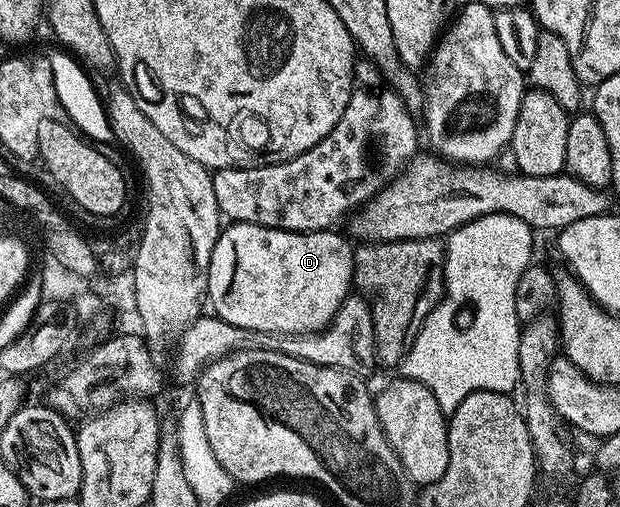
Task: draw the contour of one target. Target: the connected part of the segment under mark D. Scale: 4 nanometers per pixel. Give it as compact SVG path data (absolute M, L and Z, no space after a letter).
M236 221L230 222L228 226L229 228L227 228L226 226L224 230L220 232L218 240L215 241L214 251L211 253L210 261L207 266L207 295L209 299L213 298L213 307L218 311L218 313L216 312L216 314L220 316L222 320L225 320L227 323L232 323L236 327L245 328L248 331L256 331L260 333L272 333L271 331L278 331L278 336L281 337L294 336L297 334L315 334L316 331L325 330L325 328L328 327L329 323L332 322L333 318L336 317L337 311L343 305L345 299L350 296L355 287L355 247L353 251L352 245L349 244L348 241L340 235L340 230L330 229L328 231L284 231L283 229L279 229L278 227L261 227L260 225L258 225L258 223L238 223Z

